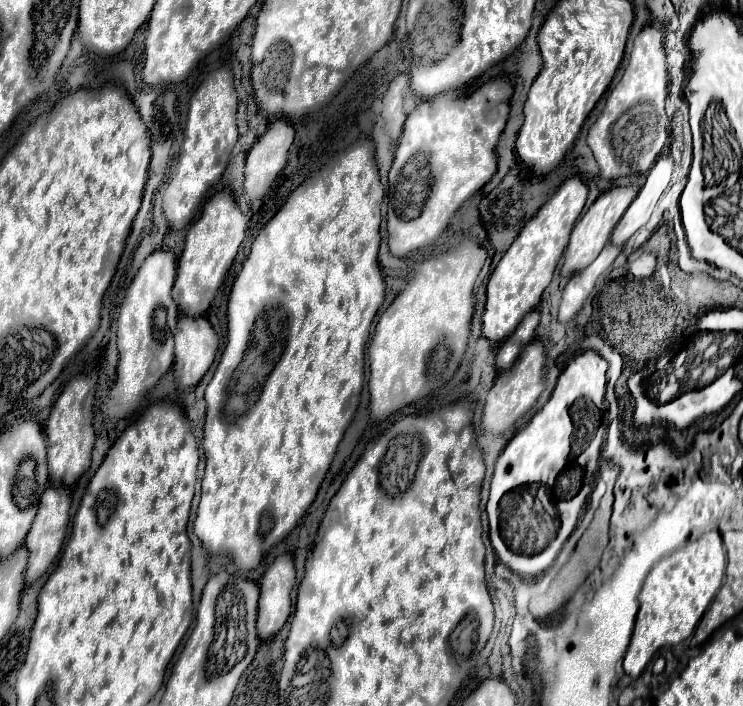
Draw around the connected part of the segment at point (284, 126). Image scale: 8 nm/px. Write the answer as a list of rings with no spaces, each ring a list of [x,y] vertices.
[[[277,118],[249,150],[243,182],[243,194],[249,202],[263,198],[271,190],[271,184],[287,164],[287,152],[293,138],[293,124],[289,120]]]

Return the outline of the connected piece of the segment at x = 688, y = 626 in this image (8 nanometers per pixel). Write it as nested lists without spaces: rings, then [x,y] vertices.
[[[711,530],[685,548],[665,556],[645,578],[639,592],[639,614],[631,644],[627,648],[623,670],[627,676],[637,678],[649,664],[653,654],[663,646],[675,646],[683,642],[697,626],[703,612],[719,592],[727,566],[727,550],[721,532]]]

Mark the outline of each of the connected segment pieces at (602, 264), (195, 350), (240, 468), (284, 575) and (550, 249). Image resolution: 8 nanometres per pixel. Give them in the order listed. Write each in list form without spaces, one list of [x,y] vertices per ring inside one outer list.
[[[607,244],[591,266],[587,266],[581,272],[575,272],[571,276],[571,280],[567,282],[567,286],[563,290],[563,298],[561,298],[561,306],[559,306],[559,322],[569,322],[577,316],[577,312],[583,308],[589,292],[593,290],[597,278],[613,264],[613,260],[617,258],[619,252],[621,252],[621,248]]]
[[[181,316],[175,328],[173,374],[179,388],[195,388],[211,368],[219,348],[213,326],[203,318]]]
[[[371,140],[357,142],[353,148],[349,148],[341,158],[329,162],[319,172],[311,174],[283,204],[283,208],[267,222],[267,226],[257,234],[251,252],[243,264],[241,274],[237,276],[231,296],[229,296],[229,308],[227,308],[227,320],[229,320],[229,340],[223,350],[221,362],[213,374],[213,380],[209,382],[205,390],[207,400],[207,418],[205,418],[205,436],[203,436],[203,450],[207,458],[207,468],[203,476],[203,494],[197,510],[197,518],[193,524],[193,532],[201,538],[203,548],[211,556],[229,554],[239,570],[247,572],[259,566],[263,554],[275,546],[279,540],[283,540],[303,518],[307,508],[317,496],[317,490],[333,462],[333,456],[337,452],[337,446],[345,434],[345,428],[349,426],[357,406],[359,406],[359,394],[365,380],[365,344],[371,332],[371,322],[385,298],[385,282],[383,274],[377,262],[379,252],[379,224],[381,224],[381,200],[385,192],[379,182],[377,162],[375,162],[375,146]]]
[[[283,554],[265,570],[259,588],[259,616],[257,632],[261,640],[271,640],[287,622],[291,614],[291,590],[295,584],[293,558]]]
[[[579,176],[569,178],[539,208],[539,212],[525,224],[525,228],[513,240],[511,248],[501,258],[487,284],[487,302],[481,316],[485,338],[489,338],[491,342],[503,342],[519,326],[523,316],[539,304],[541,294],[549,286],[555,266],[569,242],[569,234],[575,226],[575,220],[579,218],[585,206],[585,200],[587,200],[585,182]]]

